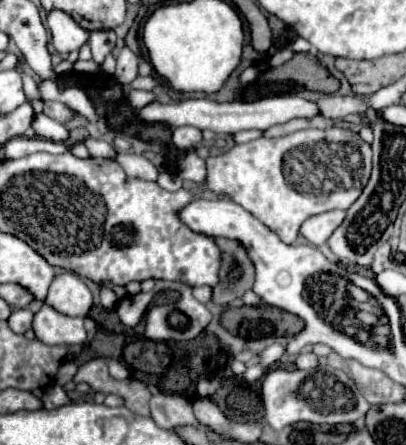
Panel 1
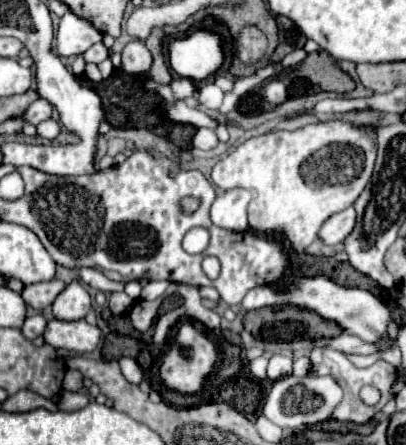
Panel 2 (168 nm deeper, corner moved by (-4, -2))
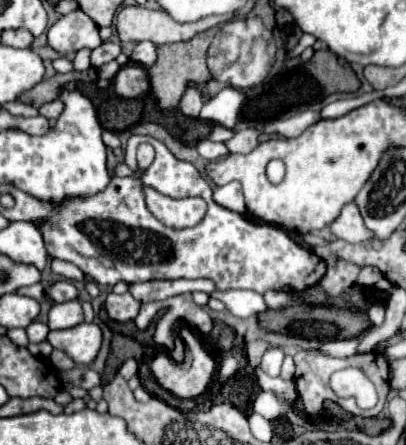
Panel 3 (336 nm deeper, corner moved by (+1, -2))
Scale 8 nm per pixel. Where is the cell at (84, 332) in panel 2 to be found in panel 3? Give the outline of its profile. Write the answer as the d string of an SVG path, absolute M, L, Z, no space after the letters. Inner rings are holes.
M78 324L66 330L50 330L46 338L54 348L66 352L76 364L90 364L102 344L102 330L96 324Z

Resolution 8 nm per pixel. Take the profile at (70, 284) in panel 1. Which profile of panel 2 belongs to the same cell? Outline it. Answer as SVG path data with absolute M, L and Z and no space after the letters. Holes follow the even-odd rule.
M71 282L53 302L53 316L57 320L81 320L91 310L91 296L81 282Z

